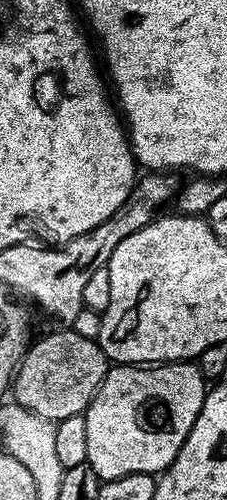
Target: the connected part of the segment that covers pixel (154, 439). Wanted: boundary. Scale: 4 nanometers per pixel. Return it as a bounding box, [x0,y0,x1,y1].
[82,363,206,482]

